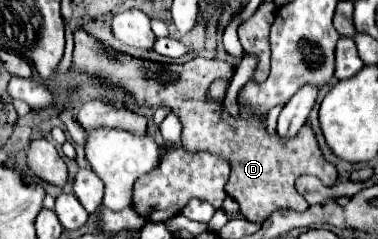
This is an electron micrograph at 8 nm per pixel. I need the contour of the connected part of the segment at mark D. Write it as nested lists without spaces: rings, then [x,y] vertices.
[[[78,30],[74,34],[74,62],[72,64],[74,64],[76,70],[84,70],[86,74],[94,76],[96,80],[108,80],[110,84],[122,86],[126,92],[130,92],[134,96],[134,100],[138,100],[142,104],[150,104],[150,106],[152,104],[154,106],[168,104],[172,108],[172,112],[180,116],[182,146],[188,152],[200,152],[200,150],[202,152],[216,152],[218,156],[224,156],[226,160],[230,160],[232,174],[230,174],[225,189],[227,194],[240,204],[240,213],[244,214],[244,218],[250,220],[250,222],[264,222],[274,210],[280,210],[280,208],[304,212],[308,208],[308,202],[294,188],[294,180],[298,176],[314,174],[326,186],[332,186],[338,178],[336,166],[324,160],[310,122],[306,122],[294,138],[280,138],[278,134],[268,134],[266,132],[266,116],[256,116],[252,108],[246,108],[246,106],[240,104],[240,114],[230,116],[228,110],[224,108],[224,104],[208,102],[208,88],[214,80],[226,80],[226,82],[232,80],[236,68],[230,66],[228,62],[214,60],[214,58],[212,60],[194,58],[194,60],[188,60],[186,64],[156,64],[156,62],[146,62],[146,60],[126,56],[126,54],[116,56],[116,52],[104,48],[94,36],[88,36],[84,30]]]

